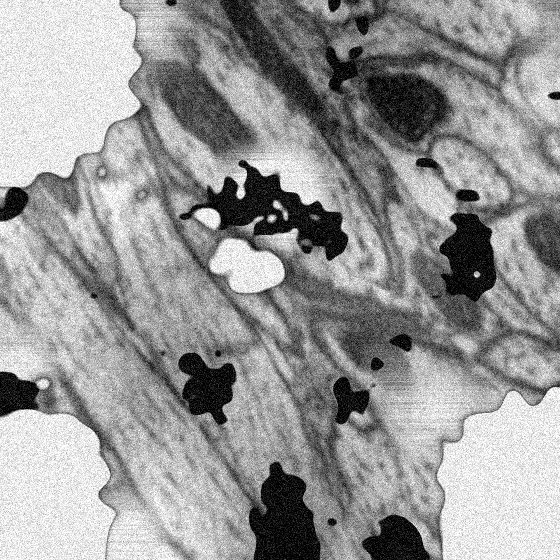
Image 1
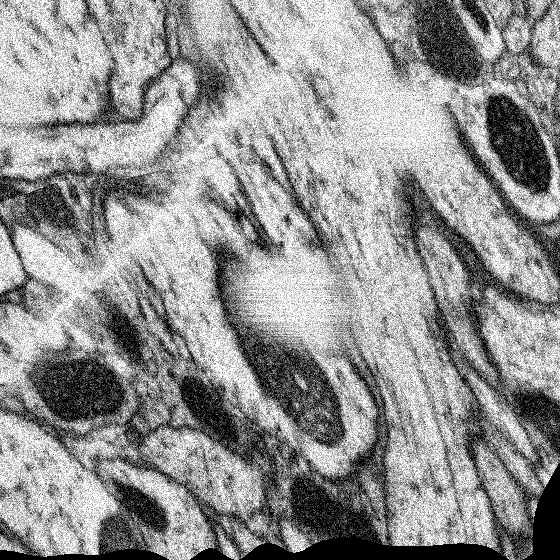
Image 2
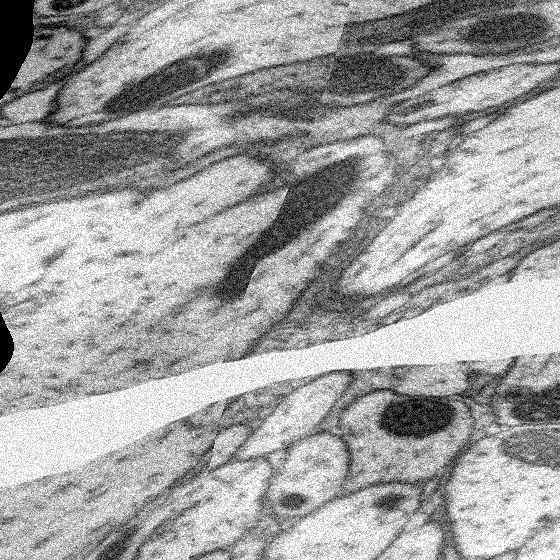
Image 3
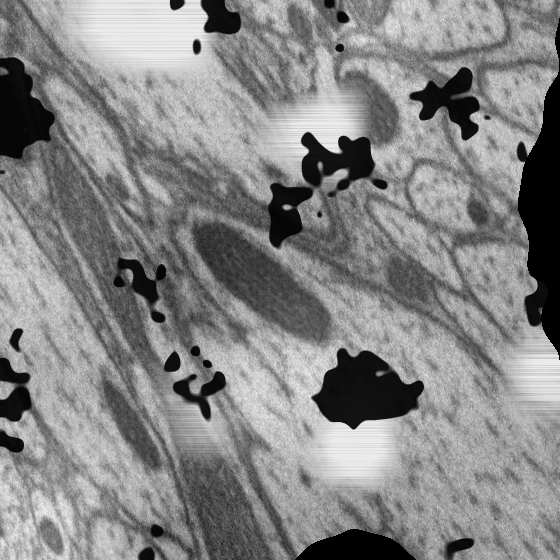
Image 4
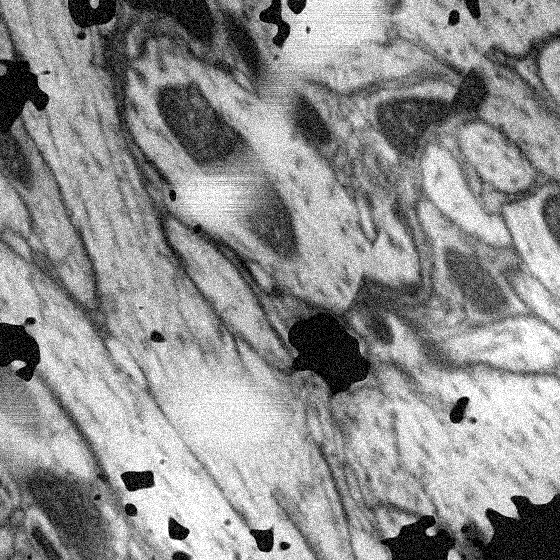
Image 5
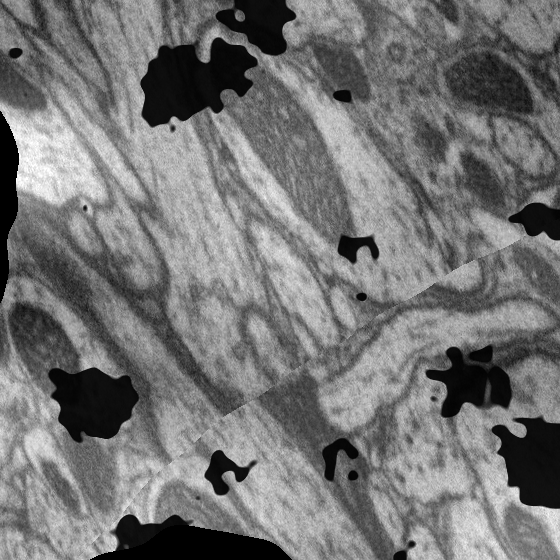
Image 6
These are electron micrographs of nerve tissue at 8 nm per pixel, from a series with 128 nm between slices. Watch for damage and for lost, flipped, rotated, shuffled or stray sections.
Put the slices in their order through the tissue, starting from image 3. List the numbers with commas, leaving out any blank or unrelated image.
3, 4, 1, 5, 2, 6

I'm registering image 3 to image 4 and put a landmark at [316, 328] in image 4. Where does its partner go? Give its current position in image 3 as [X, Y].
[216, 301]

